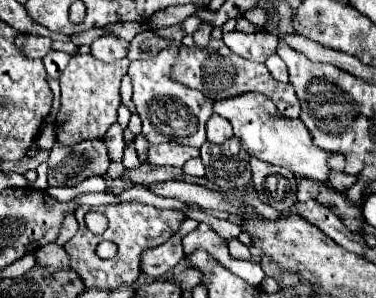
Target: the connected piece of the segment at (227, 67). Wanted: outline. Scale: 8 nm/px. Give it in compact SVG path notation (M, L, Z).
M210 40L206 48L180 48L180 58L172 70L172 76L182 82L188 88L200 90L204 96L212 98L212 100L222 100L222 98L230 98L230 96L238 96L244 92L260 92L264 96L268 96L280 110L280 114L288 116L288 118L296 118L300 114L300 104L298 98L292 90L292 84L284 84L274 80L268 74L268 68L264 64L246 60L238 54L234 54L222 40Z

